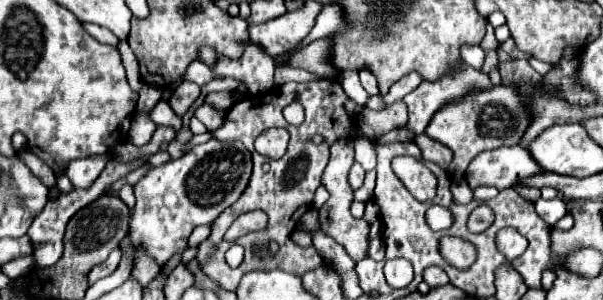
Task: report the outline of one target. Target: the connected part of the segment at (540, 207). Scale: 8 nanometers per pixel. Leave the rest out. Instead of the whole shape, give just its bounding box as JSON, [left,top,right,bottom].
[535,199,567,227]

